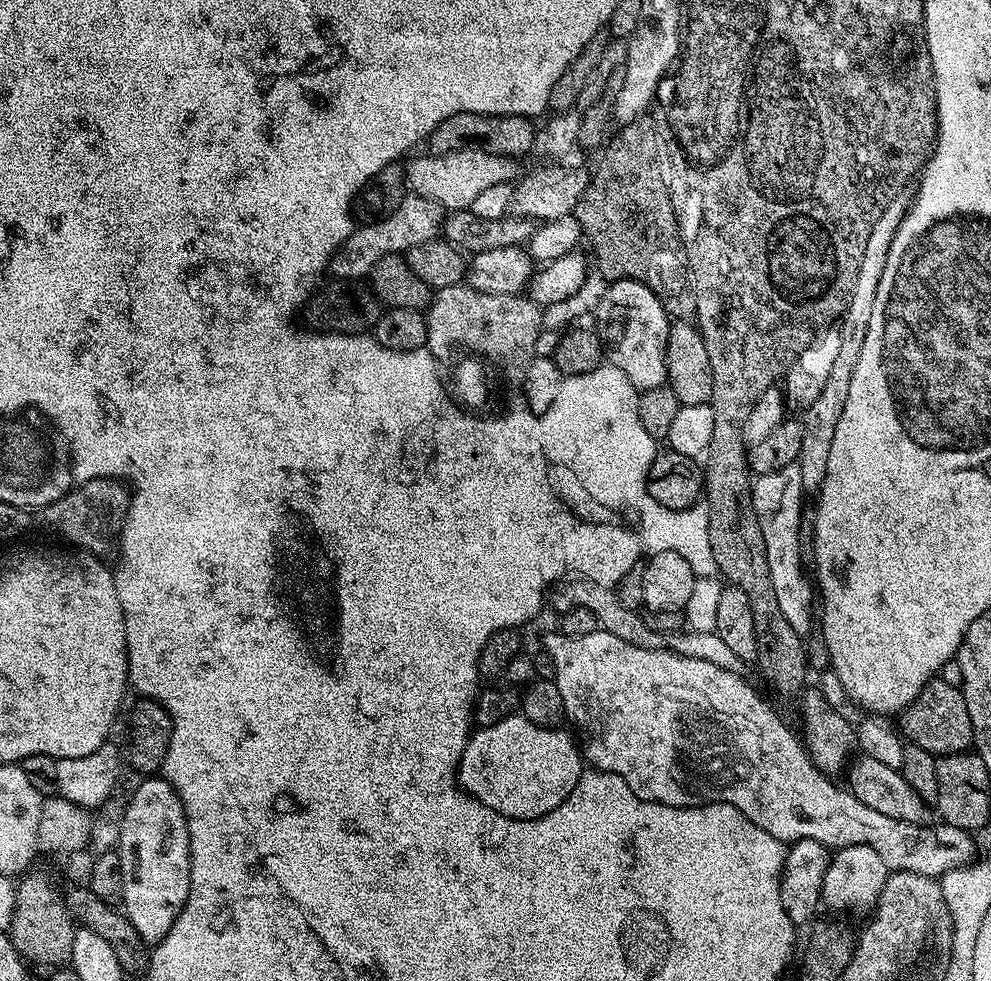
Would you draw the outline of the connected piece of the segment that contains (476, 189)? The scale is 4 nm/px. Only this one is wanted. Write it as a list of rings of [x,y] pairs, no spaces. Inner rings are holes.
[[[469,146],[441,156],[423,155],[406,164],[407,191],[413,196],[421,196],[423,200],[438,203],[445,210],[468,210],[482,190],[498,183],[515,181],[518,176],[517,161],[513,157],[485,152],[479,146]]]

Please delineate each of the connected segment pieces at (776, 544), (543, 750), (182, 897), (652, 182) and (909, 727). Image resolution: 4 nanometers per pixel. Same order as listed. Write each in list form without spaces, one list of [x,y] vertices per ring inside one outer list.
[[[795,463],[782,466],[782,470],[774,470],[774,474],[755,477],[752,505],[766,546],[766,566],[770,568],[768,577],[770,582],[774,582],[774,595],[778,598],[778,610],[782,612],[782,618],[790,622],[792,629],[801,638],[807,637],[814,628],[814,588],[810,580],[808,585],[808,580],[804,577],[807,576],[806,570],[800,565],[798,554],[798,534],[802,523],[800,507],[803,506],[804,499],[806,493],[802,486],[802,474]]]
[[[517,714],[507,716],[502,722],[485,724],[477,727],[469,735],[466,746],[462,750],[462,758],[458,769],[458,784],[463,791],[480,803],[490,806],[503,816],[515,820],[539,820],[541,816],[553,815],[572,799],[574,786],[578,786],[578,778],[582,771],[582,752],[577,741],[572,740],[559,727],[543,728],[535,725]]]
[[[163,778],[141,780],[144,781],[126,800],[124,820],[120,823],[118,851],[122,862],[122,912],[145,943],[155,946],[170,934],[170,926],[174,926],[182,906],[192,895],[192,851],[184,807],[172,783]]]
[[[645,114],[631,120],[619,129],[620,133],[603,145],[604,157],[600,165],[591,173],[585,193],[578,199],[574,215],[580,223],[583,239],[592,243],[592,252],[596,255],[594,268],[605,281],[637,280],[660,299],[672,320],[696,319],[696,295],[692,289],[688,259],[684,253],[684,244],[680,241],[680,230],[676,224],[674,206],[671,205],[664,167],[662,163],[662,145],[658,124]]]
[[[939,678],[920,691],[904,709],[899,720],[898,728],[903,739],[907,743],[922,746],[922,750],[931,752],[937,758],[966,752],[973,747],[974,730],[970,722],[970,710],[966,710],[966,698],[960,693],[959,687]]]

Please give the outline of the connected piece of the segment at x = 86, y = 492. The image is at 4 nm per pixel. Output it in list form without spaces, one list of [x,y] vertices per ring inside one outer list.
[[[85,480],[73,487],[58,502],[46,510],[48,524],[56,532],[61,532],[70,543],[76,544],[83,551],[93,554],[105,554],[113,551],[124,521],[130,511],[130,488],[127,483],[118,480]]]

